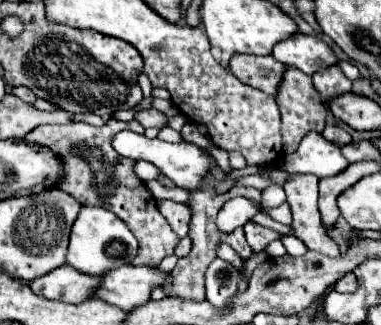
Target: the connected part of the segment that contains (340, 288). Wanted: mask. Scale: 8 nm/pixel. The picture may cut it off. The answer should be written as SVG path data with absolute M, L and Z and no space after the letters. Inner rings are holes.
M353 272L343 276L341 280L337 280L335 290L337 292L353 292L353 290L357 290L357 278L353 278Z

